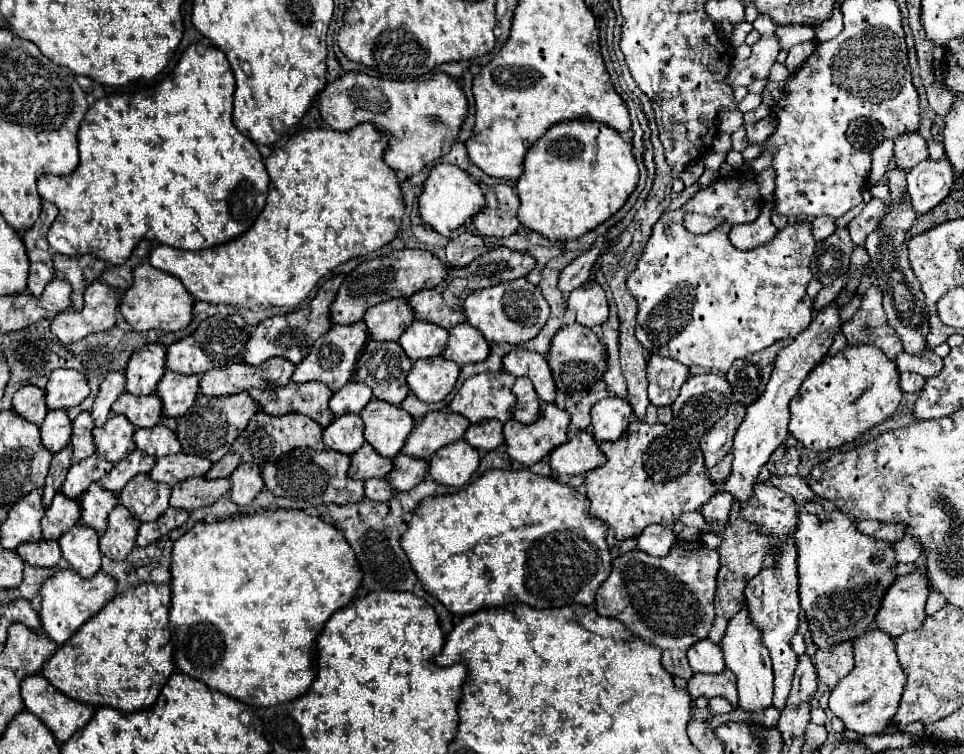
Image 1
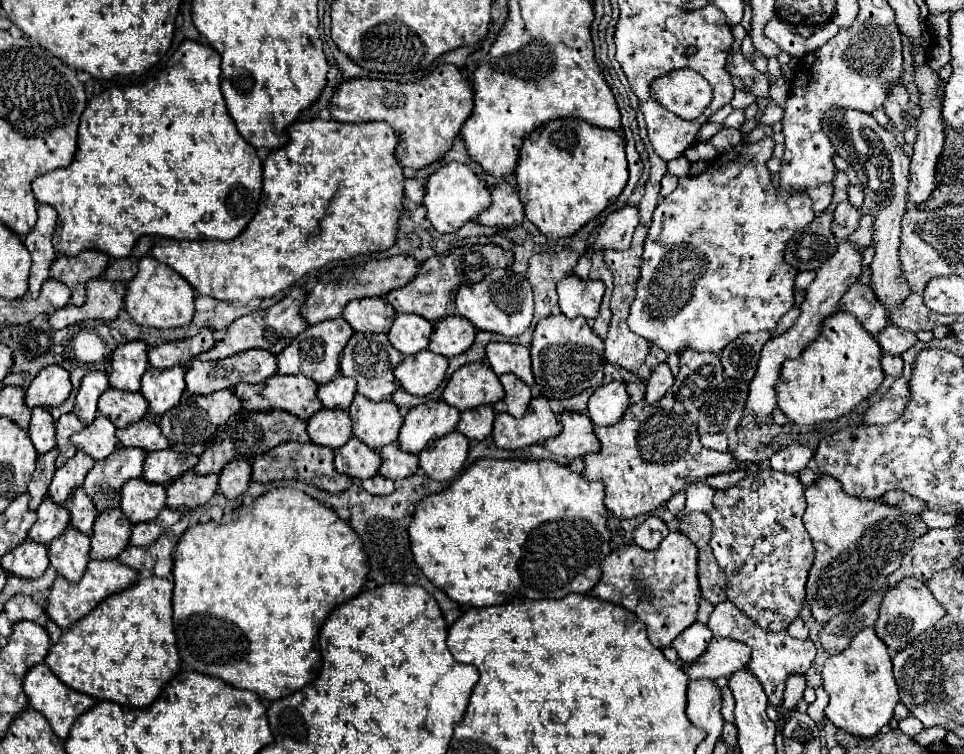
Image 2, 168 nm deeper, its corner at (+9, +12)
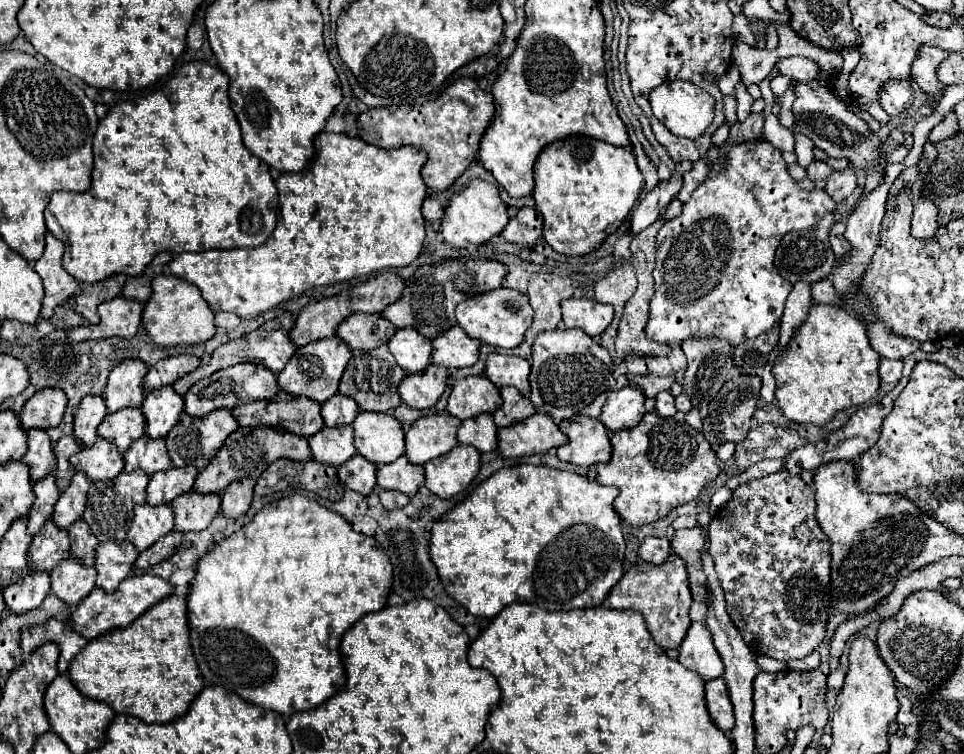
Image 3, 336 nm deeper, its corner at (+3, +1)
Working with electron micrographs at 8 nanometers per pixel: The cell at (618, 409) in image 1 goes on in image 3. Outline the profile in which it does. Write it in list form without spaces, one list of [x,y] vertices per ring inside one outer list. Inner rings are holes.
[[[627,385],[609,393],[599,419],[611,433],[615,433],[635,427],[645,413],[645,393],[639,387]]]

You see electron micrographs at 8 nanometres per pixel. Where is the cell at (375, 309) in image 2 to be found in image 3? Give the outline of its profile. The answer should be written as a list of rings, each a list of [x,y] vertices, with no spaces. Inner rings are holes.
[[[355,313],[339,325],[337,337],[341,337],[349,349],[371,351],[387,343],[395,331],[397,327],[391,327],[391,323],[387,323],[381,315]]]

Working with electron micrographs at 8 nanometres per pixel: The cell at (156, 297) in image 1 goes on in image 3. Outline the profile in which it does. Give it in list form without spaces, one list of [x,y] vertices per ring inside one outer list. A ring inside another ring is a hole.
[[[159,275],[153,279],[153,295],[143,311],[143,327],[159,347],[199,345],[217,333],[215,315],[207,301],[201,297],[199,287],[175,275]]]

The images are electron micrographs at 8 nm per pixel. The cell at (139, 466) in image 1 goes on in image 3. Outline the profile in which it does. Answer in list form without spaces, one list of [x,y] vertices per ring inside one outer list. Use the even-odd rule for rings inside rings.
[[[131,471],[131,473],[119,473],[111,483],[91,483],[87,493],[87,507],[83,513],[83,521],[89,525],[91,533],[103,543],[103,541],[125,541],[125,535],[131,525],[131,515],[135,505],[145,503],[145,489],[147,489],[149,477],[143,475],[143,471]]]

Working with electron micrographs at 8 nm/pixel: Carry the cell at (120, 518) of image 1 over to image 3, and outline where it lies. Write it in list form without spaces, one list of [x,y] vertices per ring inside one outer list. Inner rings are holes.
[[[99,543],[95,547],[97,587],[105,593],[113,593],[119,583],[129,577],[139,551],[133,543]]]

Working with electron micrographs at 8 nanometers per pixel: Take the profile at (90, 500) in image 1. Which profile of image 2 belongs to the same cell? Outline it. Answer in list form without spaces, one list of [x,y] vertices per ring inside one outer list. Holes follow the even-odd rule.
[[[77,488],[73,492],[73,502],[69,502],[69,512],[71,512],[71,526],[91,536],[93,522],[97,518],[97,508],[93,500],[87,496],[87,492],[83,492],[83,488]]]

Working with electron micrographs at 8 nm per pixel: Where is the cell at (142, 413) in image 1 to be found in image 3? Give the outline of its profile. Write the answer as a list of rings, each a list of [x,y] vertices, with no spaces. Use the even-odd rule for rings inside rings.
[[[121,409],[117,413],[109,413],[97,429],[101,439],[111,441],[117,451],[125,453],[129,445],[145,435],[145,419],[141,409]]]

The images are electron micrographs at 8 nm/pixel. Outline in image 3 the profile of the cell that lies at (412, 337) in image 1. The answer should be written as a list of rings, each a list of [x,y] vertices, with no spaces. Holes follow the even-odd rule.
[[[397,329],[387,347],[397,365],[407,373],[421,373],[431,363],[431,339],[419,335],[415,329]]]

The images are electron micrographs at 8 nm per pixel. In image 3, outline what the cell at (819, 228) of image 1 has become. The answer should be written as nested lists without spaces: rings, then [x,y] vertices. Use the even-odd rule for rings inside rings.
[[[851,169],[845,171],[831,171],[831,175],[825,179],[825,191],[839,203],[843,199],[847,199],[847,195],[853,193],[853,189],[857,187],[857,177]]]

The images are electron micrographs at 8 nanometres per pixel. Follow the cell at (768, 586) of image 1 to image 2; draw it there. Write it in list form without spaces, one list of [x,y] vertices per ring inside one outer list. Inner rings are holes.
[[[733,602],[717,604],[707,626],[711,628],[715,638],[733,638],[733,640],[747,644],[753,650],[747,668],[761,680],[765,694],[769,698],[769,704],[773,704],[773,706],[781,704],[783,686],[785,686],[787,676],[793,672],[805,674],[815,658],[815,644],[811,640],[795,640],[789,636],[787,630],[771,632],[769,628],[761,628],[761,626],[753,624],[753,620],[749,616],[745,616],[745,612],[741,612]]]

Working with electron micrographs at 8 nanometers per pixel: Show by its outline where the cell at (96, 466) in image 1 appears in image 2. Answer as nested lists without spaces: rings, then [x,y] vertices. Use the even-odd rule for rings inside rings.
[[[77,452],[69,462],[65,462],[61,468],[57,468],[55,476],[53,476],[53,484],[49,488],[49,496],[53,498],[53,502],[63,504],[67,500],[67,496],[77,490],[87,472],[93,468],[95,460],[91,460],[89,454],[85,452]]]

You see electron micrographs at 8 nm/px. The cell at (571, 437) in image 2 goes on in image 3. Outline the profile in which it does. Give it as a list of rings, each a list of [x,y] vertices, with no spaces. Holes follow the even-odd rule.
[[[579,417],[565,433],[569,441],[557,449],[561,461],[589,467],[595,463],[607,463],[611,457],[611,443],[607,427],[593,417]]]

